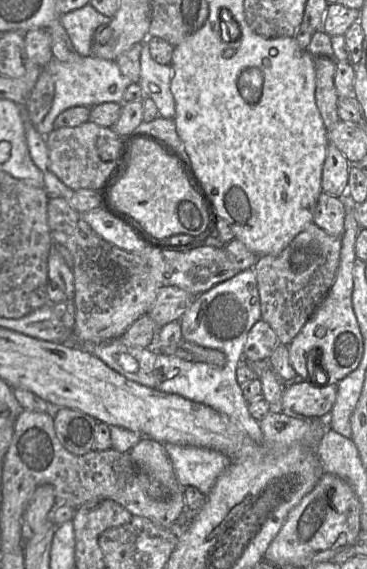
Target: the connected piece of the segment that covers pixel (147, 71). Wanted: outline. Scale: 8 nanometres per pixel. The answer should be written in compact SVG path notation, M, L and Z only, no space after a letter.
M144 42L140 52L139 84L145 96L151 98L161 117L174 119L175 100L171 92L172 67L159 64L151 57L148 43Z

